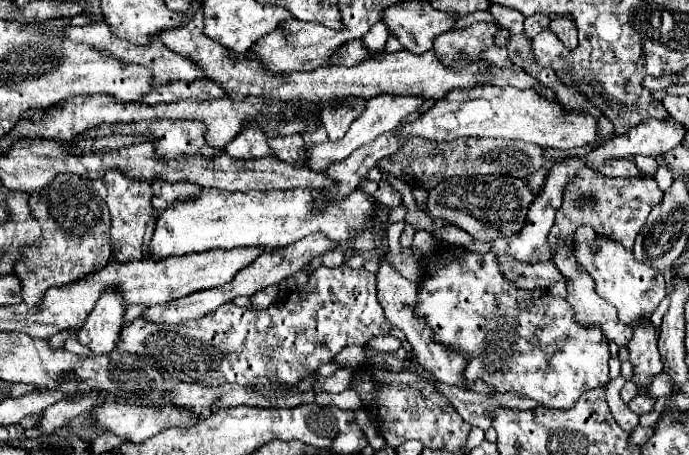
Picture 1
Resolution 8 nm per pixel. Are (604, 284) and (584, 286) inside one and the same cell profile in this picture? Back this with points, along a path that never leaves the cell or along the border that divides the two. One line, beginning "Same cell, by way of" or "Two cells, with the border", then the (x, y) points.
Two cells, with the border (586, 271), (595, 281), (595, 292), (601, 298), (604, 298), (604, 301), (609, 302), (609, 304), (616, 308), (616, 317), (619, 321)

